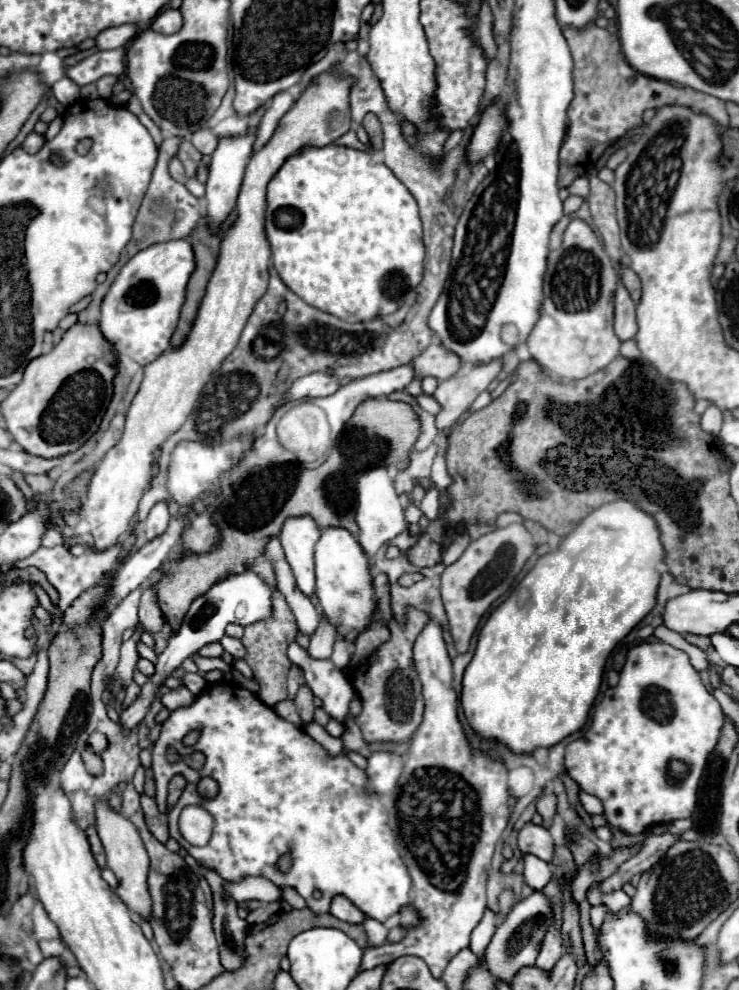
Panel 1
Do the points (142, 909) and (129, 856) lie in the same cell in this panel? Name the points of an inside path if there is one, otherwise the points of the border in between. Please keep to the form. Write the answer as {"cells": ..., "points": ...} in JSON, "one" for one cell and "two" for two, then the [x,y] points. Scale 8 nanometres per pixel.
{"cells":"one","points":[[131,883]]}

